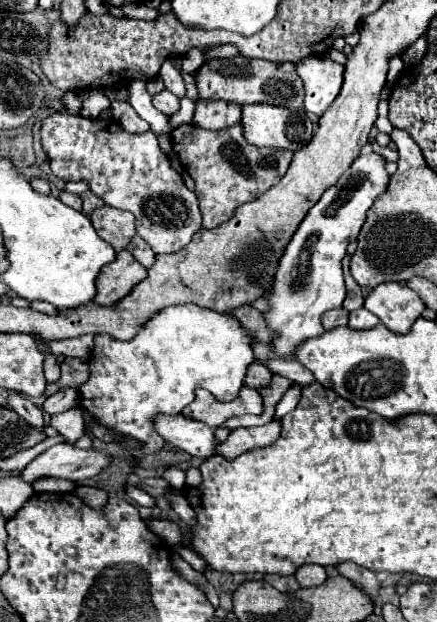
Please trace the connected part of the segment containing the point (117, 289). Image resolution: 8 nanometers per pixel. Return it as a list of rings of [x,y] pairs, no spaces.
[[[119,251],[111,265],[103,267],[99,273],[99,293],[95,293],[95,301],[103,307],[113,307],[121,301],[139,281],[147,277],[147,271],[129,251]]]

